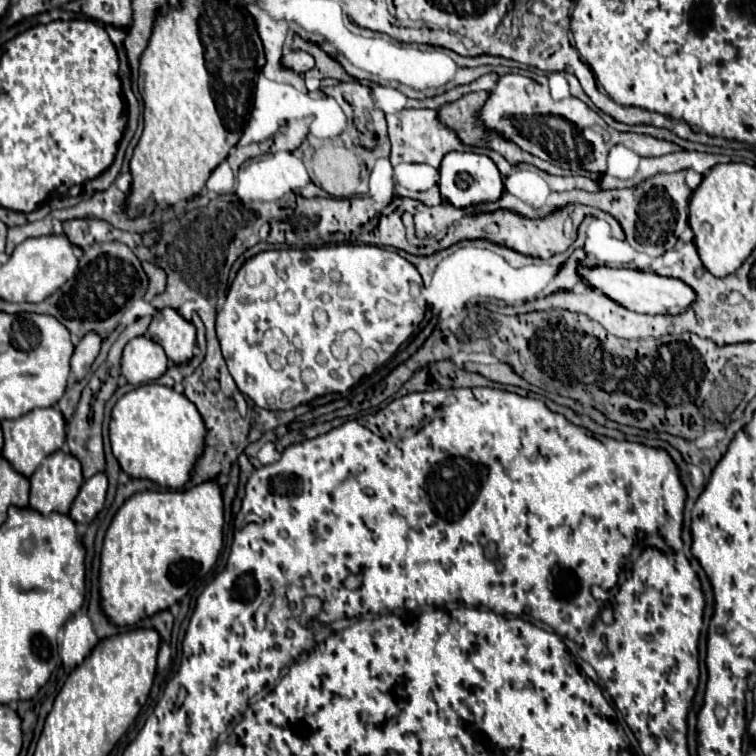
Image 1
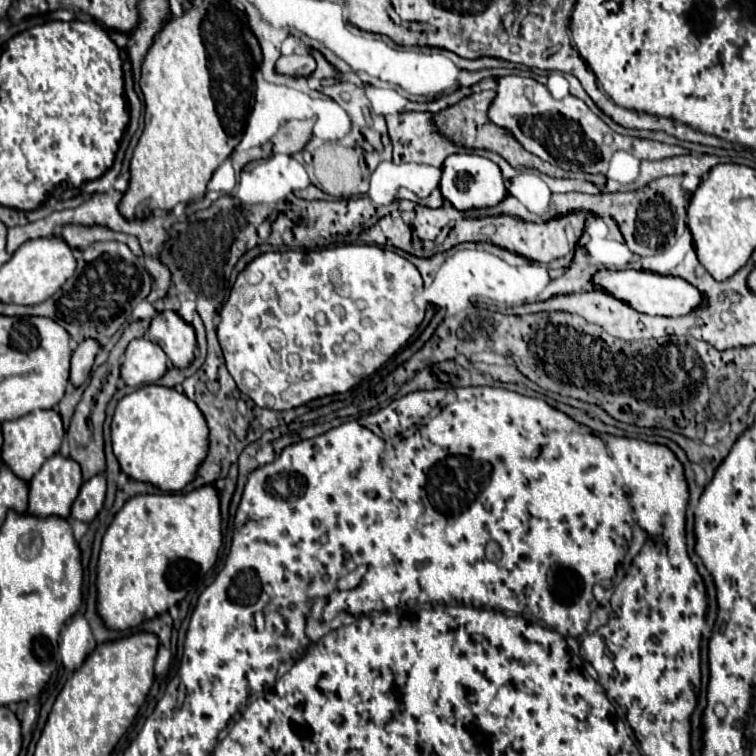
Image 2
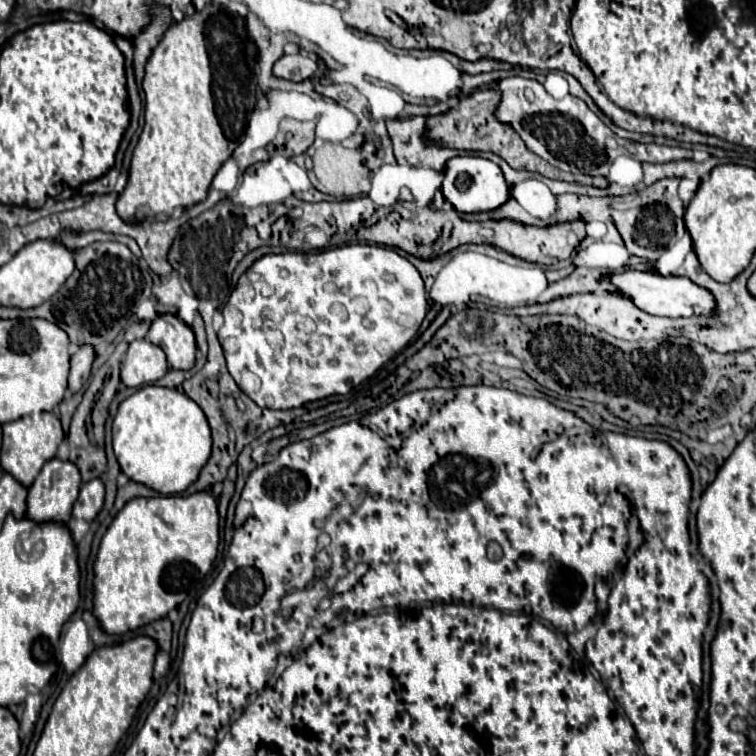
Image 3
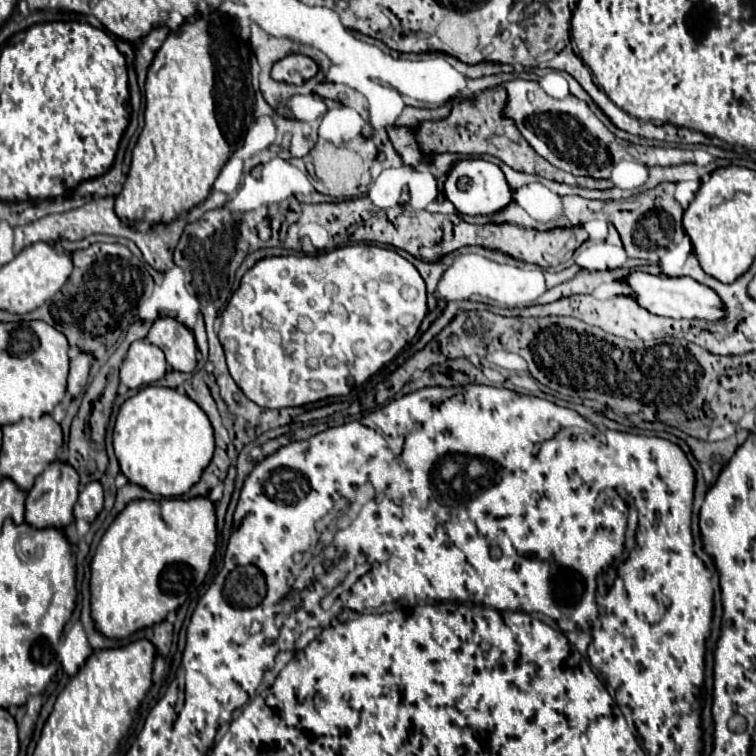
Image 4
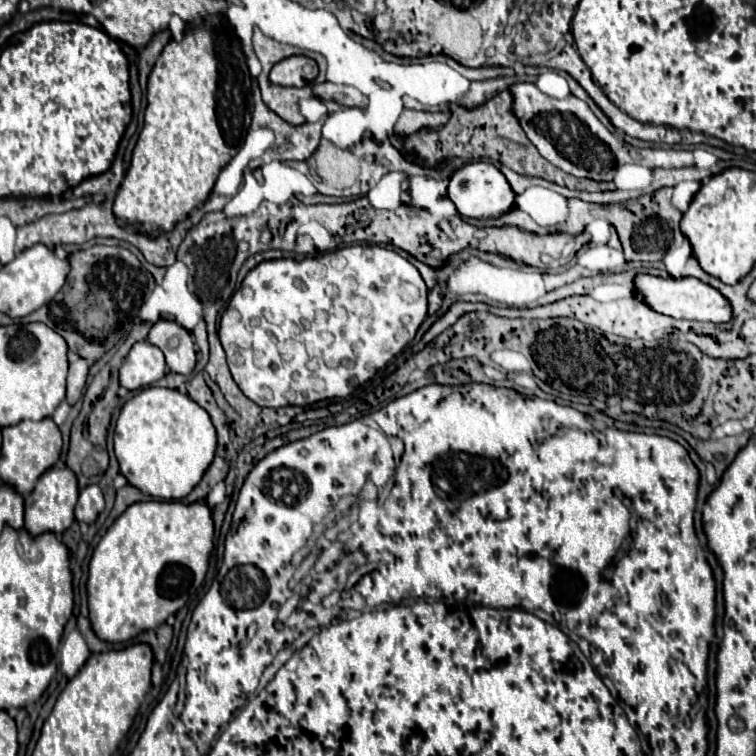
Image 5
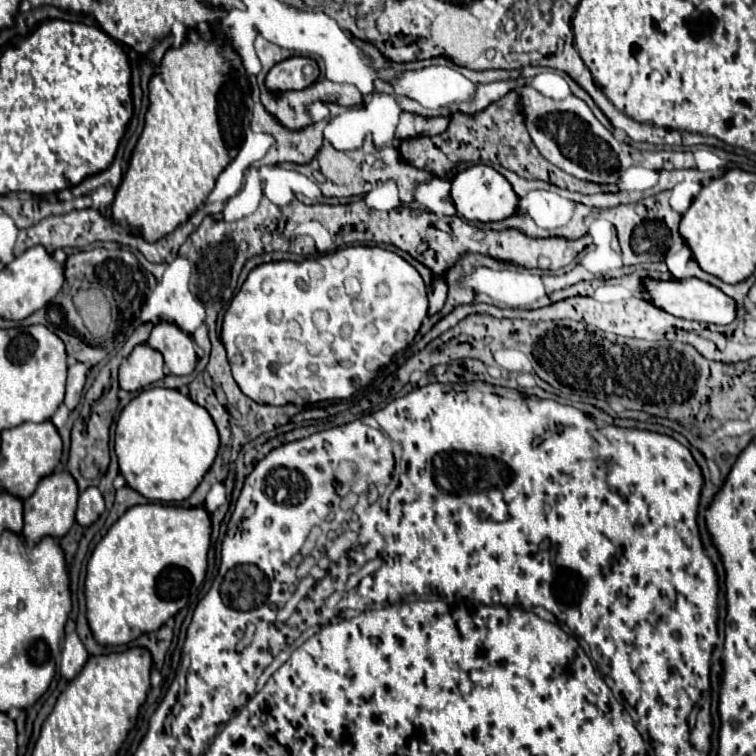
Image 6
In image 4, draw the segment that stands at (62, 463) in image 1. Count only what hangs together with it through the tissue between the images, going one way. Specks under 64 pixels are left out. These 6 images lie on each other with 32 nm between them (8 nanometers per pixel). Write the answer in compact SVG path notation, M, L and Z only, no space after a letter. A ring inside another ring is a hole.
M54 460L50 462L44 472L36 478L34 486L28 490L26 496L26 522L34 528L66 528L72 522L72 508L78 500L78 488L80 488L80 476L78 472L68 464Z

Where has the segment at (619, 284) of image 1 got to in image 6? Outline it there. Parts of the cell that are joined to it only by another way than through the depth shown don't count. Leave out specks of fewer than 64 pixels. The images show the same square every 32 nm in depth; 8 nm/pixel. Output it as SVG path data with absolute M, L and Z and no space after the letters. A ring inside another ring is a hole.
M644 278L642 288L648 294L648 300L664 310L670 312L676 318L686 320L698 320L698 322L710 322L710 324L730 324L736 318L736 306L734 300L728 298L722 290L714 288L712 284L706 284L698 278L686 278L686 280L656 280L656 278Z

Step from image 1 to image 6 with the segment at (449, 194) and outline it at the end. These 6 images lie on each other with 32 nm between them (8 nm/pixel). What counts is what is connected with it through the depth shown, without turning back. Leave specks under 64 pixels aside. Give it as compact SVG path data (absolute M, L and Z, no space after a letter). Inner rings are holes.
M474 164L474 166L468 166L462 172L458 172L452 178L450 196L456 204L458 214L462 214L466 220L496 222L496 220L504 220L504 218L512 216L518 208L518 196L512 190L510 182L488 164Z

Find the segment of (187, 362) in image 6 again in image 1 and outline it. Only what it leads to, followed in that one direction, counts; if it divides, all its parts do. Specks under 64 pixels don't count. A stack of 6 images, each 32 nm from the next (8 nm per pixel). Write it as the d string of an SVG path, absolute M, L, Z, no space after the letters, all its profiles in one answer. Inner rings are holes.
M174 308L158 310L150 322L146 336L158 342L172 362L180 364L192 358L196 344L196 328Z

